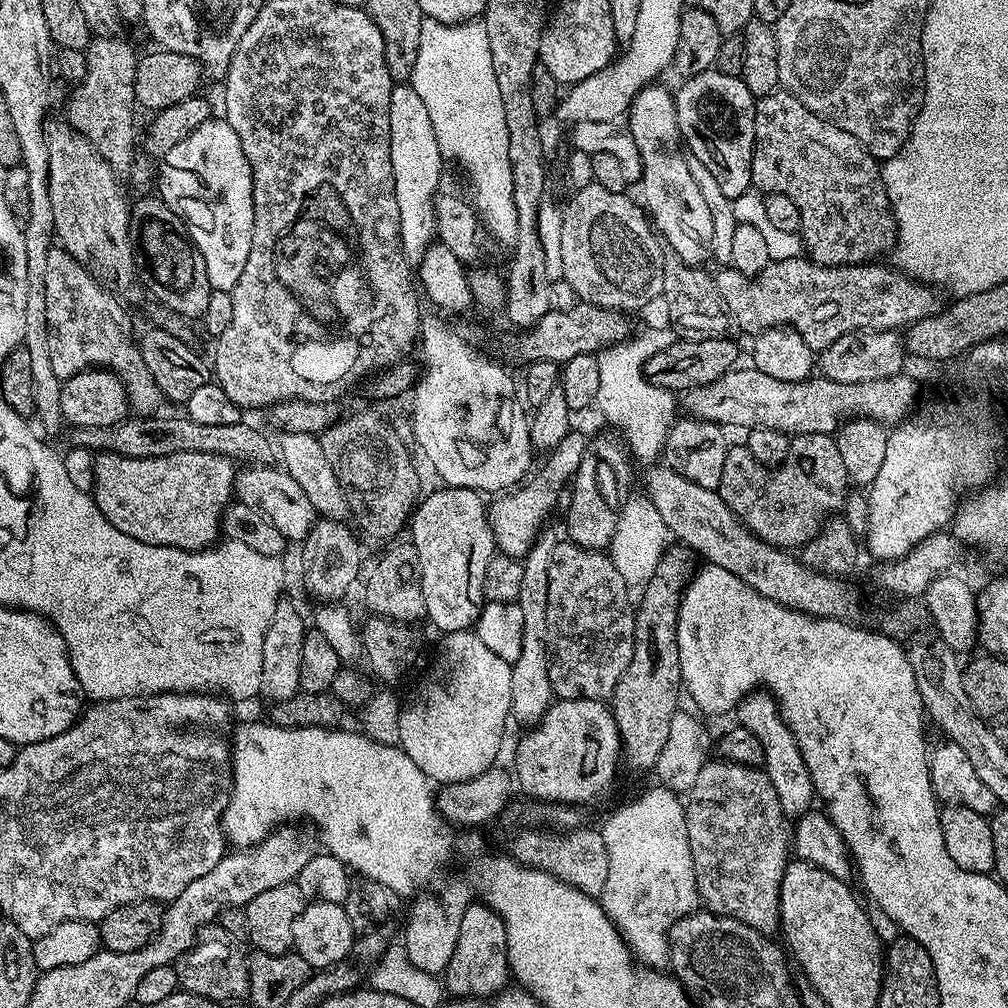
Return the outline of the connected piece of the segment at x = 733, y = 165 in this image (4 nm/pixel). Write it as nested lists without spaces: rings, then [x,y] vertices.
[[[719,70],[703,72],[697,76],[687,77],[680,89],[675,89],[676,101],[676,127],[680,129],[683,143],[687,151],[714,178],[718,178],[718,186],[722,186],[722,194],[730,201],[739,201],[738,198],[747,188],[753,187],[752,182],[752,151],[756,148],[756,135],[754,134],[754,118],[756,117],[756,100],[746,90],[743,80],[739,76],[731,76]]]

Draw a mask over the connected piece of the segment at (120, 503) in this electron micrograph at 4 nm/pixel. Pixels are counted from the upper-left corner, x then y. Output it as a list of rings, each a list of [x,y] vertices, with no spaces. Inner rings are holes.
[[[102,452],[95,457],[95,480],[90,495],[95,511],[106,517],[110,526],[122,530],[122,534],[138,542],[198,552],[213,547],[221,539],[224,509],[234,500],[238,475],[235,466],[229,457],[222,454],[183,452],[154,458],[126,458],[113,452]]]

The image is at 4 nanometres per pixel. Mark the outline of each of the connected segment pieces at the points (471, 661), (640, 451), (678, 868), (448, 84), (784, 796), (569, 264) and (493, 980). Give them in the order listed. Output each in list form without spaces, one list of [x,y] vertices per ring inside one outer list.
[[[475,631],[449,632],[443,637],[440,653],[420,688],[420,697],[400,713],[400,742],[406,755],[414,758],[418,770],[437,785],[460,783],[472,780],[476,775],[497,763],[500,743],[504,740],[504,727],[510,724],[512,699],[510,678],[512,666],[478,638]]]
[[[652,326],[642,336],[631,337],[614,348],[604,348],[596,356],[599,362],[599,382],[595,407],[612,425],[622,430],[631,455],[638,462],[640,460],[644,463],[644,466],[653,465],[663,455],[665,439],[678,414],[675,393],[668,388],[658,387],[645,374],[648,360],[676,343],[677,333],[670,330]]]
[[[677,710],[670,722],[670,734],[666,737],[666,744],[662,746],[662,754],[658,754],[654,769],[654,775],[669,789],[652,788],[649,792],[642,793],[637,800],[622,805],[599,829],[602,842],[606,842],[608,859],[606,886],[602,893],[604,909],[630,945],[631,951],[648,966],[660,966],[667,961],[668,931],[674,926],[674,922],[698,908],[694,862],[684,821],[685,801],[681,797],[679,800],[672,792],[687,794],[694,786],[694,778],[698,778],[698,770],[702,770],[709,759],[708,736],[704,733],[703,726],[690,713]]]
[[[425,19],[410,83],[430,113],[430,126],[434,126],[434,138],[438,138],[441,153],[449,161],[457,160],[468,171],[472,188],[476,191],[475,207],[494,211],[496,200],[507,201],[512,195],[512,172],[506,159],[506,110],[502,110],[502,94],[498,91],[498,78],[494,78],[494,62],[490,58],[490,38],[486,34],[486,26],[479,19],[466,20],[463,24],[443,24],[438,20]]]
[[[757,690],[740,701],[739,706],[734,710],[734,716],[738,718],[736,722],[739,727],[750,730],[762,742],[764,756],[762,767],[778,793],[778,800],[785,817],[792,820],[799,819],[802,813],[813,807],[816,798],[815,788],[810,772],[806,768],[805,759],[798,750],[793,732],[781,717],[776,700],[768,692]]]
[[[591,183],[584,188],[575,189],[572,201],[565,207],[562,212],[562,266],[564,267],[563,279],[568,280],[568,284],[577,292],[579,299],[586,304],[597,304],[603,308],[615,308],[617,310],[629,310],[628,308],[644,308],[651,300],[659,301],[664,290],[664,270],[666,261],[664,261],[664,252],[666,256],[666,248],[662,243],[661,237],[654,231],[654,225],[646,215],[645,209],[639,203],[636,204],[624,192],[615,192],[614,190],[606,190],[606,186],[598,183]]]
[[[473,902],[468,905],[466,914],[462,914],[462,922],[456,927],[456,943],[447,953],[448,965],[442,973],[443,987],[453,997],[483,996],[495,997],[510,984],[508,967],[508,943],[506,942],[506,926],[504,919],[488,904]]]

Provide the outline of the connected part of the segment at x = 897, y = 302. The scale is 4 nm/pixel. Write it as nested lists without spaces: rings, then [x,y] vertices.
[[[791,256],[788,260],[778,260],[769,263],[766,270],[762,270],[756,277],[750,277],[742,274],[737,268],[731,266],[724,266],[715,273],[714,279],[716,285],[720,287],[722,298],[726,298],[728,308],[732,311],[735,323],[740,324],[746,331],[752,332],[751,334],[759,334],[770,330],[771,328],[795,328],[797,332],[802,334],[802,338],[814,350],[823,350],[831,346],[834,342],[838,342],[838,338],[842,338],[851,332],[890,332],[893,330],[907,329],[909,324],[918,322],[927,316],[934,316],[937,312],[941,311],[942,303],[940,304],[941,293],[937,289],[897,270],[895,267],[883,268],[880,262],[869,262],[867,264],[843,264],[837,268],[827,268],[824,264],[816,264],[811,258],[801,258],[800,256]]]

